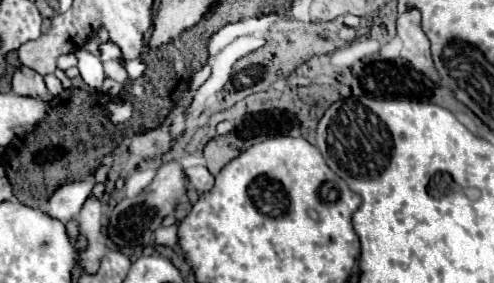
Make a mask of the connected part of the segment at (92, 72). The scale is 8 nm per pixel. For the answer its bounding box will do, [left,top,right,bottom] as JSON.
[75,49,105,91]

